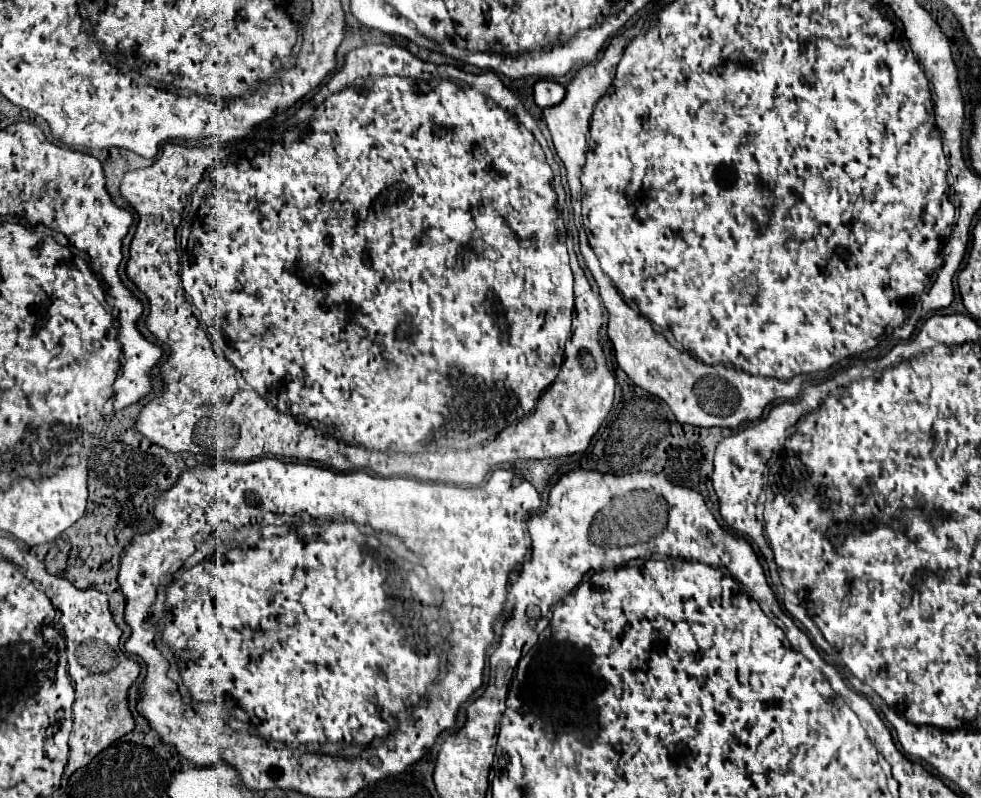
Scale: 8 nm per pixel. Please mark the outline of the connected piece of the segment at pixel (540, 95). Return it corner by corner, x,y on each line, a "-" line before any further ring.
541,79
535,83
535,103
541,109
561,103
563,97
565,97
565,87
561,83
549,79

